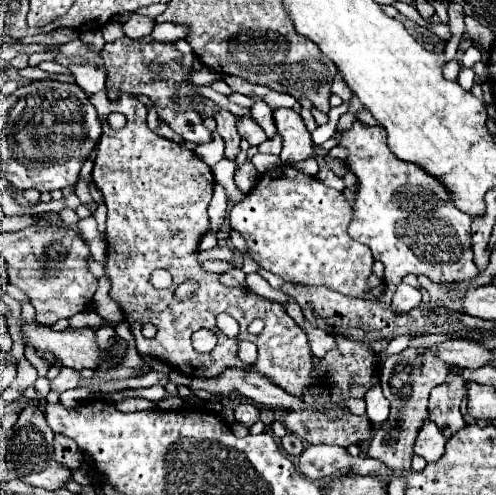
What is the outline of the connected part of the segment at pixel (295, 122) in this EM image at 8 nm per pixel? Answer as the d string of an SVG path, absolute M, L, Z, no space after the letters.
M278 108L274 110L274 122L278 134L282 136L282 162L296 164L306 158L314 158L314 142L306 124L298 112L292 108Z

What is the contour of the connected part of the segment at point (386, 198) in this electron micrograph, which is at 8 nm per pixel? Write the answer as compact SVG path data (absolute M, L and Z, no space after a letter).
M354 122L350 130L338 130L338 134L342 134L340 146L350 152L346 164L358 178L348 234L356 242L366 244L372 250L374 260L384 264L386 292L382 302L390 304L396 286L408 274L422 274L438 284L478 276L470 244L472 218L448 200L446 188L422 168L398 160L386 144L384 128Z

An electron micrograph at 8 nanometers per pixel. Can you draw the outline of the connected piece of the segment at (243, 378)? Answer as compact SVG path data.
M226 368L222 376L216 378L192 378L189 386L192 392L208 390L212 394L228 394L238 390L242 396L254 400L262 406L284 408L284 410L300 410L302 400L278 388L272 380L266 380L260 372L254 370L240 370L240 368Z

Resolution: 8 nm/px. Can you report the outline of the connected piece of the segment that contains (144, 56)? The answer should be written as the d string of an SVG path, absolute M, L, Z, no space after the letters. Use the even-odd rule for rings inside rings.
M150 36L140 40L120 38L106 44L100 56L108 70L108 82L106 82L106 86L110 88L108 96L116 96L118 90L130 94L144 94L154 102L158 118L166 122L174 132L178 132L184 140L192 140L196 144L206 144L212 140L212 134L202 124L204 108L192 104L192 102L204 102L204 96L192 90L190 86L192 70L180 62L182 52L178 52L170 42L152 42ZM150 64L158 64L162 66L162 70L160 72L150 70Z

